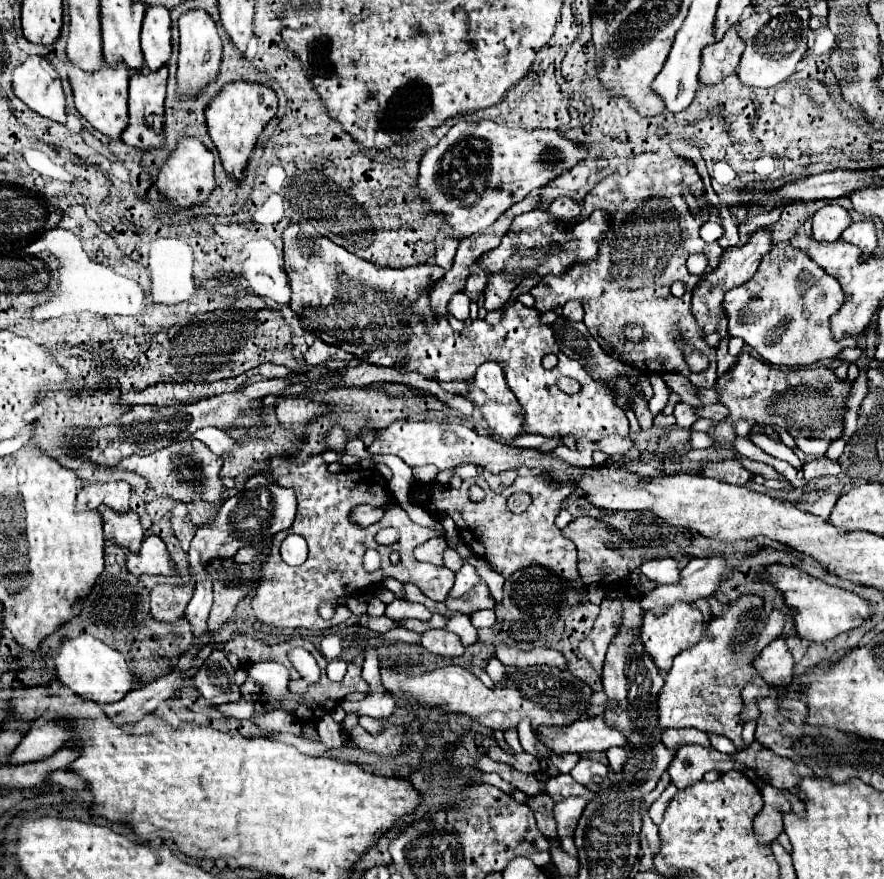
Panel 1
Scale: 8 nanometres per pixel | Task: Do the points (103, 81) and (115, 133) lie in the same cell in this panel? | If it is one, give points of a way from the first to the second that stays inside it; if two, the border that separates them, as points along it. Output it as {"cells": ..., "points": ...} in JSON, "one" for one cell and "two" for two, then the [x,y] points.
{"cells":"one","points":[[93,96],[109,115]]}

